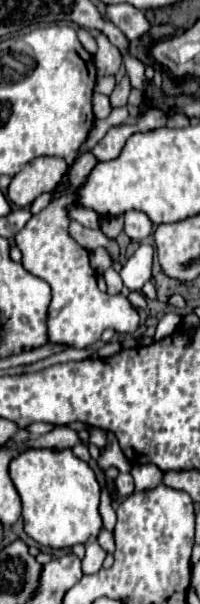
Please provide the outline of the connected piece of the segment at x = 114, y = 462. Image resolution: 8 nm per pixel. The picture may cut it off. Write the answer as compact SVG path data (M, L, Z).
M108 433L108 447L106 447L106 449L102 451L102 455L98 457L98 467L100 467L102 471L106 471L106 469L110 469L110 467L116 467L120 473L130 471L130 463L126 461L126 457L124 457L124 453L120 451L118 441L116 441L116 437L114 437L112 433Z

